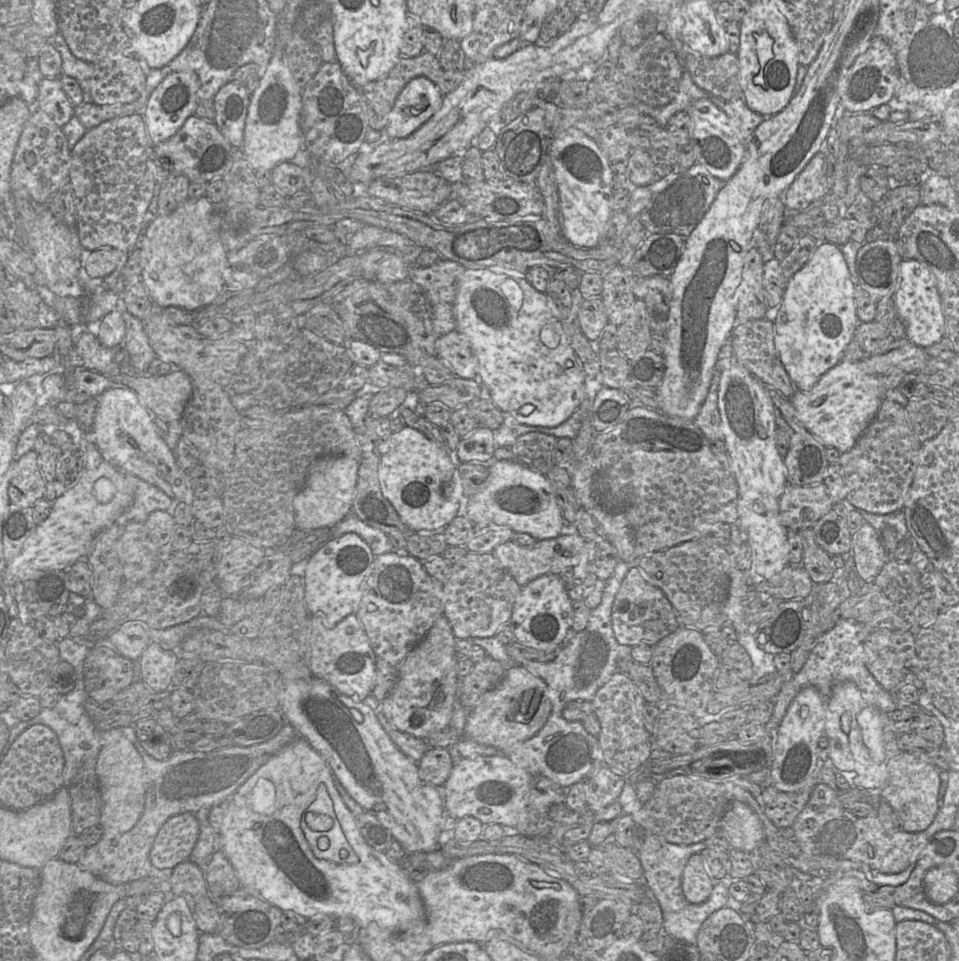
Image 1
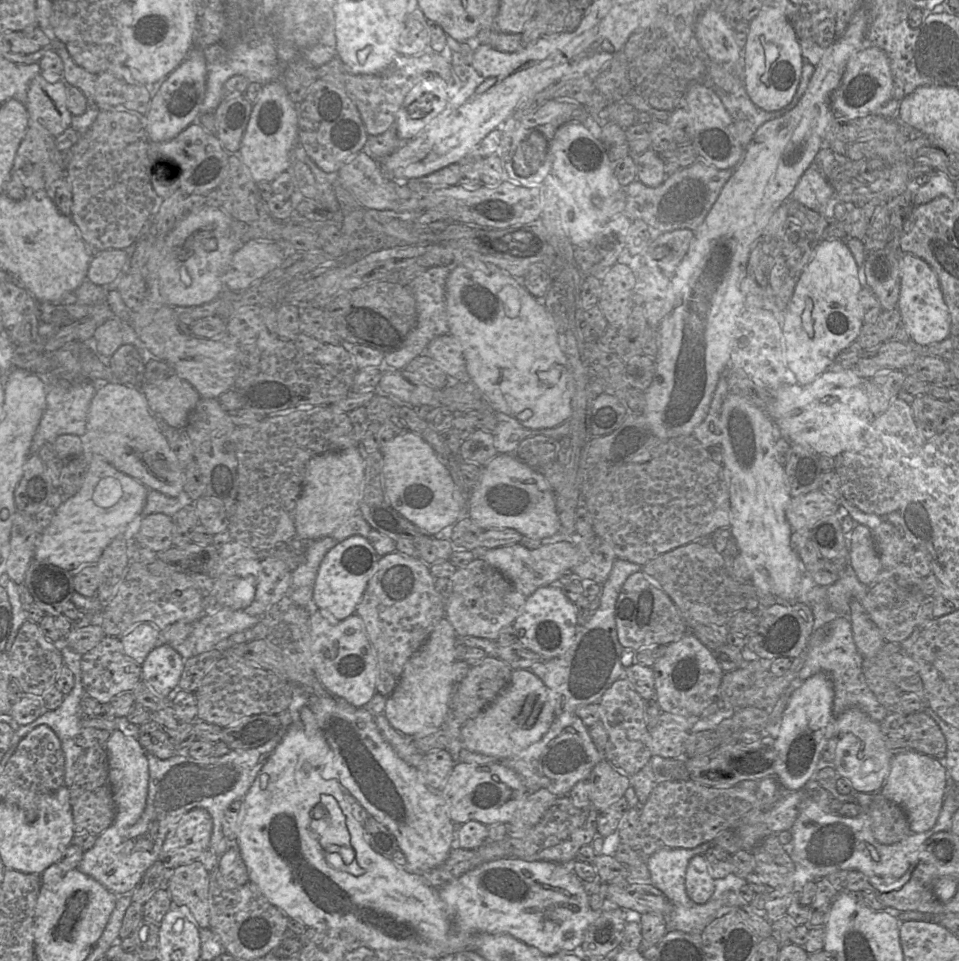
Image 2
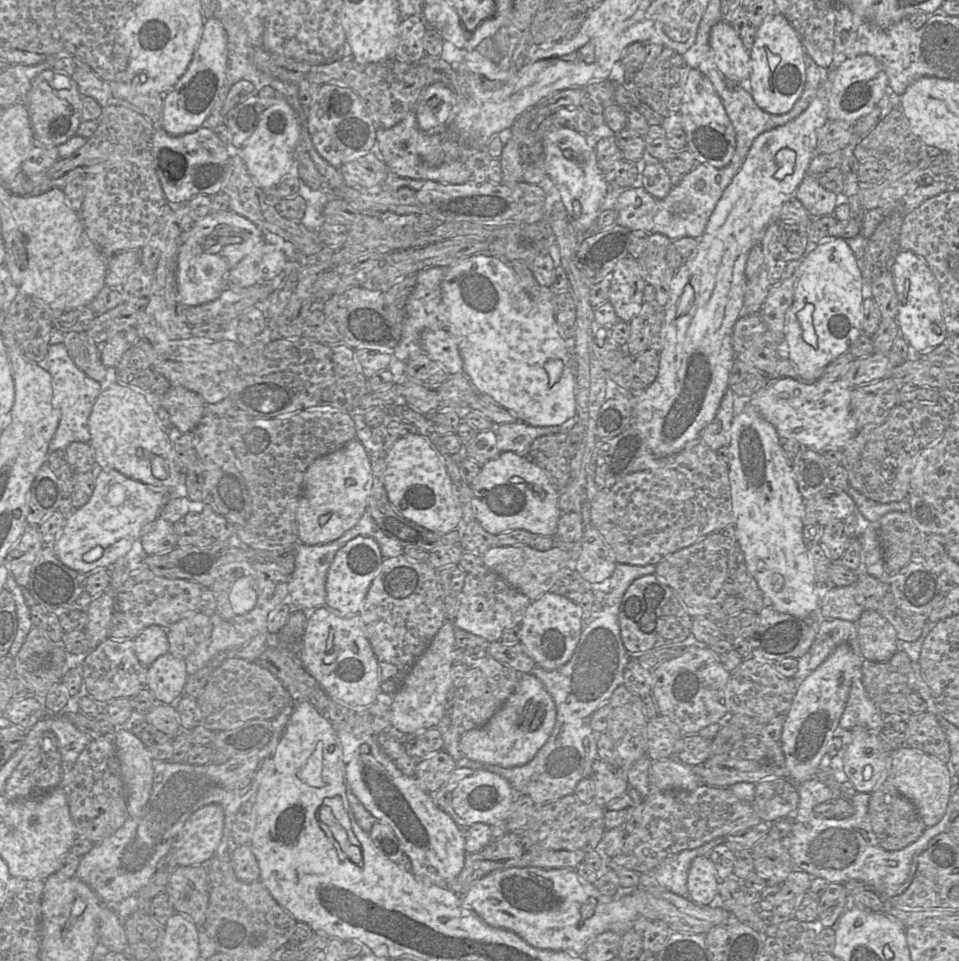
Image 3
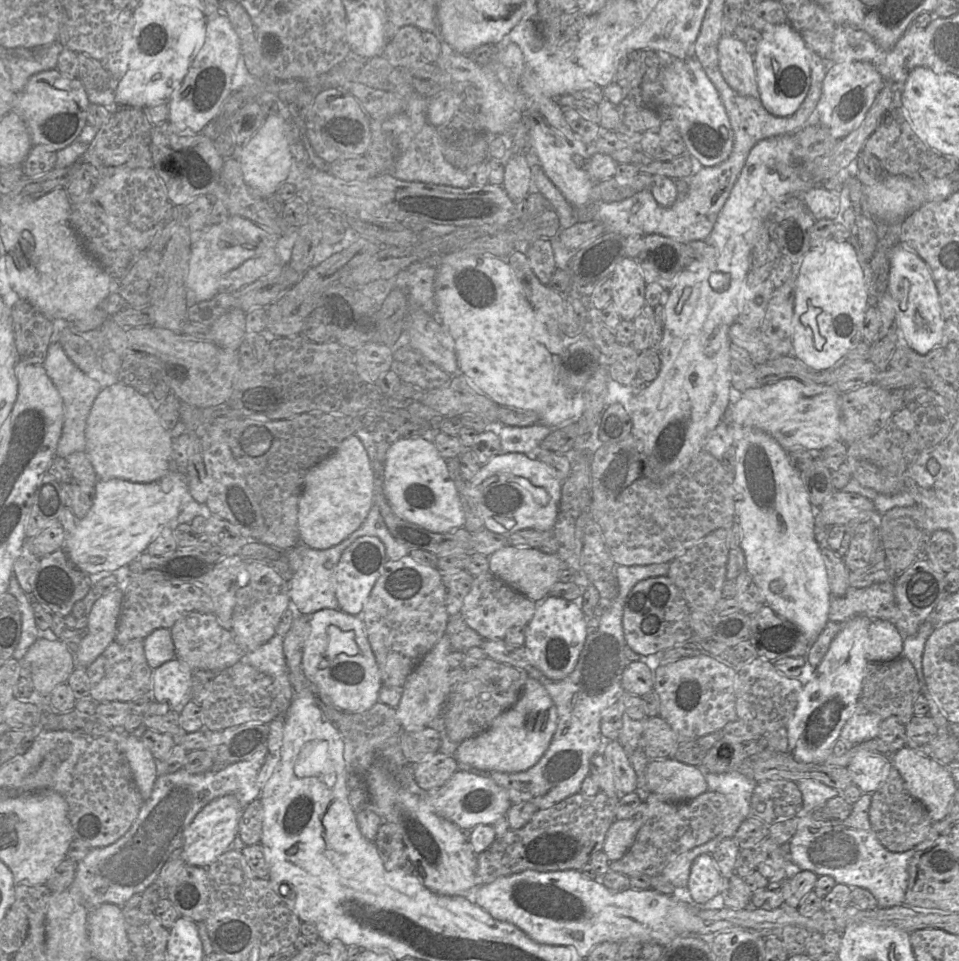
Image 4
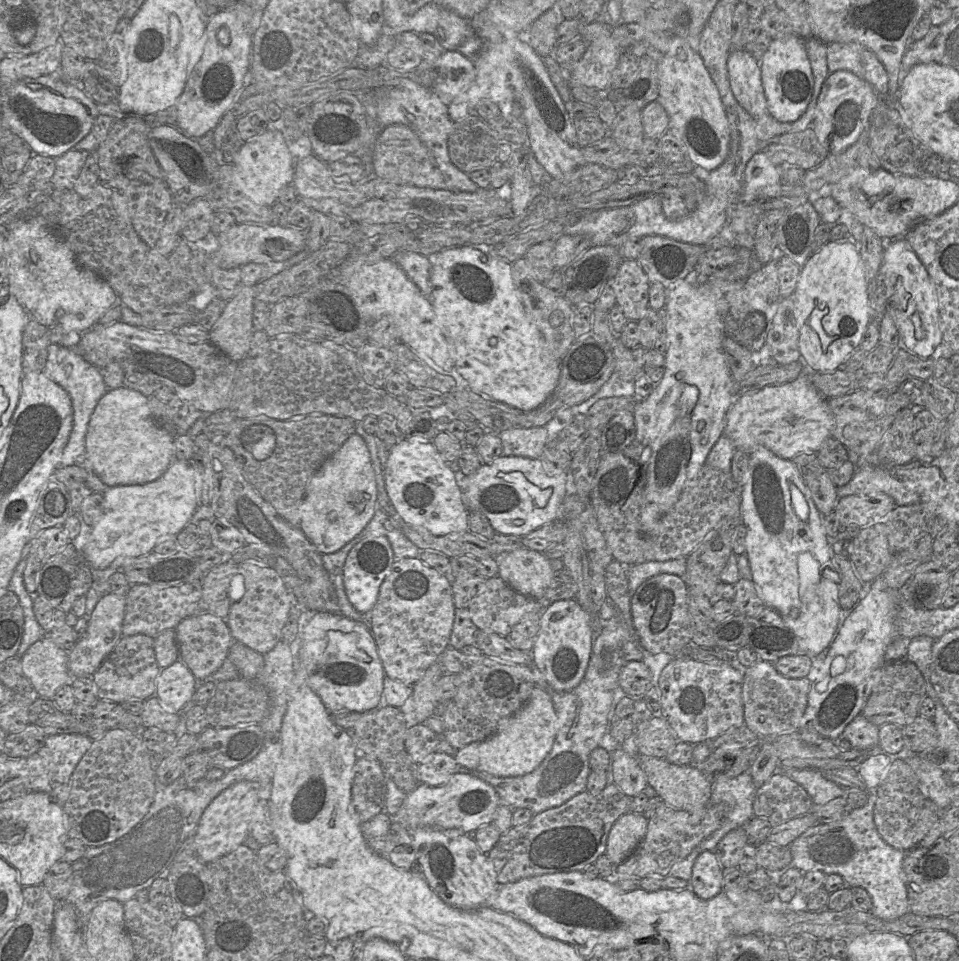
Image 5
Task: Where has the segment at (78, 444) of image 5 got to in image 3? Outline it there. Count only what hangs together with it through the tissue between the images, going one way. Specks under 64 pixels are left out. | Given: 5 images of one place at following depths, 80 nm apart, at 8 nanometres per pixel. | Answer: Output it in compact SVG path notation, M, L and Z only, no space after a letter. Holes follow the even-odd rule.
M63 342L50 344L45 360L37 364L47 370L51 376L53 406L60 412L58 425L49 442L49 453L64 450L72 442L89 443L88 420L93 404L101 392L100 383L88 377L74 364Z

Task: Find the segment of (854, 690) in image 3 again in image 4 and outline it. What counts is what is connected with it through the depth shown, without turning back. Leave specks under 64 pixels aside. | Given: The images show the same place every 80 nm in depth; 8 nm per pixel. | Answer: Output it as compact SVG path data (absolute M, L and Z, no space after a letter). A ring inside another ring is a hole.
M859 700L851 717L845 722L839 738L844 742L859 744L879 735L882 718L870 712Z

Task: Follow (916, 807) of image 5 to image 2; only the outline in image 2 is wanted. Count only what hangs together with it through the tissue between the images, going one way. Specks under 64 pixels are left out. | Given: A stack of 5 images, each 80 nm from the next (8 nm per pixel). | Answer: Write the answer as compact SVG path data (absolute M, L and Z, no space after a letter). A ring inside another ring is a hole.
M880 791L873 794L870 804L870 817L873 836L880 844L897 843L912 832L905 811L896 803L885 798Z

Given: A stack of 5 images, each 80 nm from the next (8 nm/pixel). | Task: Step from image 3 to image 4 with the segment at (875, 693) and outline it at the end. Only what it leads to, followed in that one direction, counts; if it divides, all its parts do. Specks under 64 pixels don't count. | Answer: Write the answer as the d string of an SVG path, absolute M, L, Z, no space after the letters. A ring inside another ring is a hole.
M903 655L889 662L869 662L863 679L860 701L867 710L879 715L882 720L895 717L907 725L914 716L914 701L921 694L921 684L916 670Z

